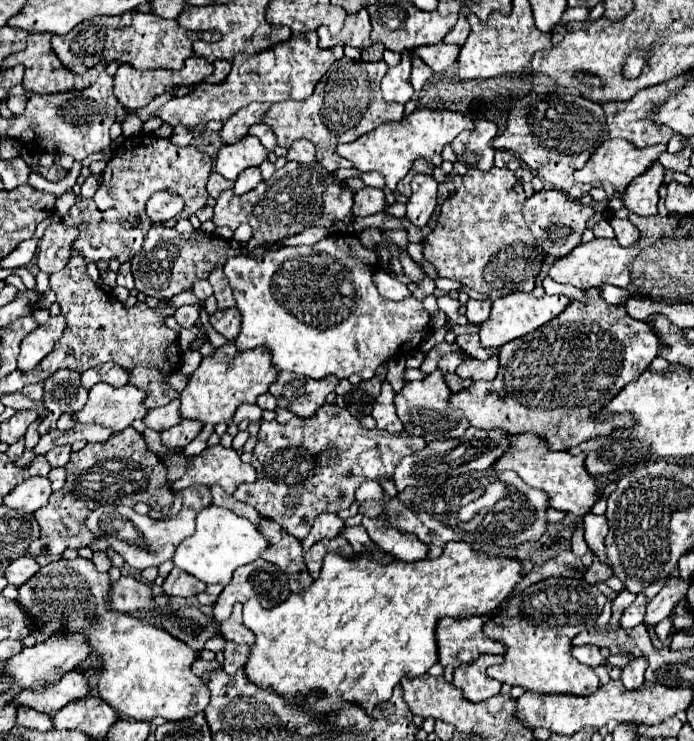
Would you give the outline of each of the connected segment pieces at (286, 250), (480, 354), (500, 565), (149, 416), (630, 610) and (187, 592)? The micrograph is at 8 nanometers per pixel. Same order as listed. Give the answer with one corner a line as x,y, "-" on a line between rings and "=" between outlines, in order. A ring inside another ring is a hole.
328,235
310,247
280,247
260,259
248,255
230,257
224,265
224,273
242,315
242,331
234,341
236,347
240,351
266,347
278,371
294,371
312,379
326,375
346,379
352,373
370,379
376,367
400,355
406,343
414,343
416,349
430,333
430,313
424,309
422,301
412,297
396,303
380,297
372,281
378,265
376,251
366,249
356,235
=
462,335
462,337
456,337
456,343
458,343
458,347
460,347
462,351
470,353
474,359
488,359
490,355
498,353
498,349
496,349
496,351
484,349
484,347
480,345
478,335
=
450,541
444,545
444,553
438,559
414,563
404,563
400,559
380,563
372,559
370,553
352,557
328,553
320,579
302,593
292,593
284,603
272,609
262,609
258,599
248,599
244,603
244,625
256,635
256,643
244,667
246,677
260,687
276,689
284,697
300,697
312,713
336,711
340,701
358,701
366,713
372,713
378,703
390,699
402,675
424,675
438,661
434,635
438,619
486,615
512,595
522,577
522,561
516,557
476,551
464,541
-
314,689
326,691
326,697
310,697
306,701
306,695
312,695
=
174,399
172,403
164,405
164,407
158,407
158,409
152,409
146,413
144,417
144,425
154,429
154,431
164,431
164,429
170,429
172,425
180,423
180,415
178,415
178,409
180,409
180,399
=
664,579
662,581
656,581
652,583
648,589
644,589
642,593
638,593
636,601
624,609
622,613
622,619
620,619
620,625
624,625
624,629
633,628
634,625
640,625
644,621
644,611
646,611
646,605
650,603
650,599
662,589
664,585
=
174,567
170,571
170,575
164,579
162,585
164,593
170,597
184,597
184,599
192,599
198,593
202,593
206,589
204,583
200,583
196,577
188,575
186,571
180,571
178,567

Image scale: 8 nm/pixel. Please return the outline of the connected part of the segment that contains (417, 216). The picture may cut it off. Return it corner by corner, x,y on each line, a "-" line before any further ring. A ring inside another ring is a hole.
418,173
412,177
412,195
406,203
406,217
416,227
424,227
430,215
436,209
436,195
438,195
438,181
434,175

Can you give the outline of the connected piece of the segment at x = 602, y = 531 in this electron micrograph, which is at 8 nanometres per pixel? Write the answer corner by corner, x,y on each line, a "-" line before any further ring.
588,513
582,523
584,523
584,539
586,539
588,547
600,557
602,563
606,563
606,551
604,551
604,537
608,533
606,517

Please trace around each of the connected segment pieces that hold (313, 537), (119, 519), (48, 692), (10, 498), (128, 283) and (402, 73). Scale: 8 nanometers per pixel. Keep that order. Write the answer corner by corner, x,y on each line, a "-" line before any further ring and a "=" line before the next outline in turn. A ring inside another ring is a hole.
322,513
322,515
318,515
316,521
314,521
314,525
312,525
310,535
302,541
304,551
308,551
320,539
334,539
340,533
342,527
344,527
344,521
338,515
334,515
334,513
=
192,485
188,489
177,492
183,499
182,509
178,515
174,517
162,517
162,519
152,519
146,515
136,513
130,507
124,505
112,505
112,513
106,513
106,507
102,513
96,513
96,521
94,527
90,527
98,537
106,537
106,541
110,541
110,547
122,555
122,559
134,567
136,571
142,571
146,567
158,567
160,563
172,559
176,547
180,545
180,541
184,541
188,535
192,535
194,531
194,519
198,515
200,509
204,509
206,505
212,503
212,495
208,491
206,485
-
126,539
134,539
134,543
126,541
=
70,671
54,685
48,685
36,691
22,691
14,699
14,703
28,705
40,713
52,713
64,707
68,701
82,699
86,695
90,695
88,679
82,675
82,671
=
30,477
28,481
20,483
4,497
4,505
12,509
22,509
22,511
28,511
28,515
34,515
36,509
48,503
50,493
52,489
46,477
=
122,263
122,265
120,265
116,283
118,283
118,285
122,285
122,287
126,287
126,289
134,289
134,277
132,277
130,263
=
402,53
402,61
396,67
390,67
382,79
382,95
388,103
408,103
414,95
410,83
410,53

